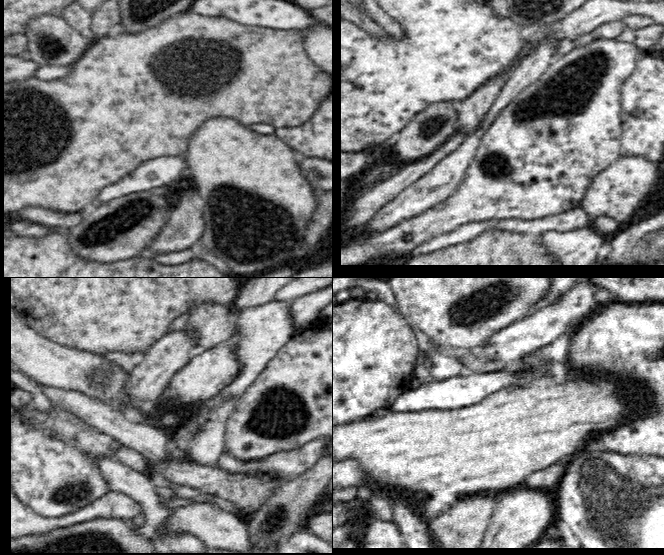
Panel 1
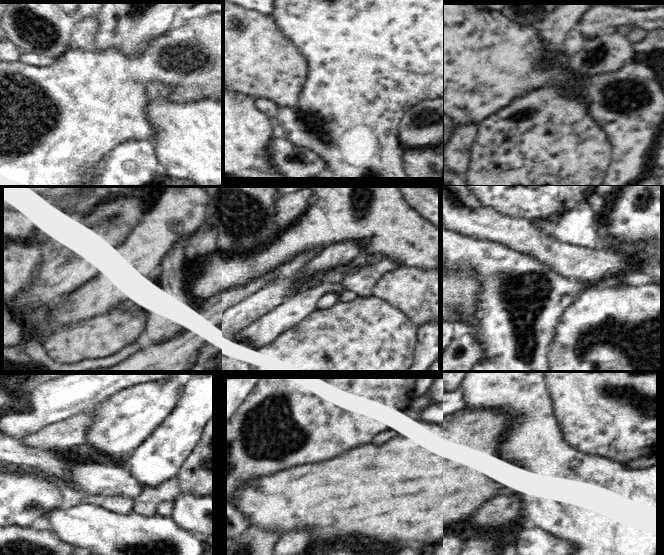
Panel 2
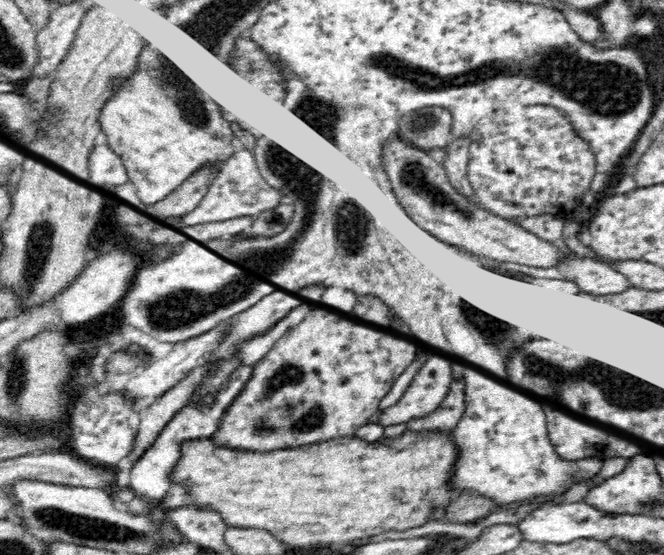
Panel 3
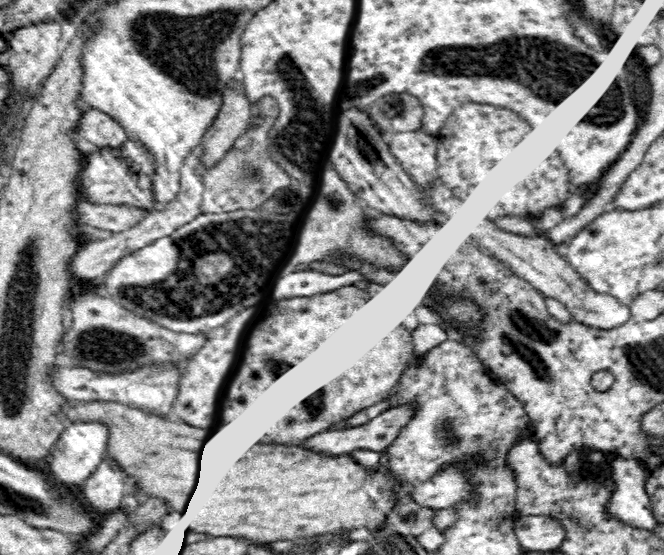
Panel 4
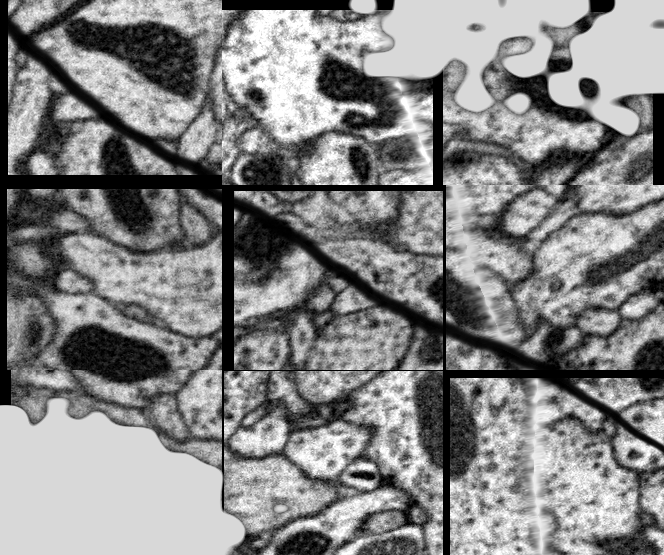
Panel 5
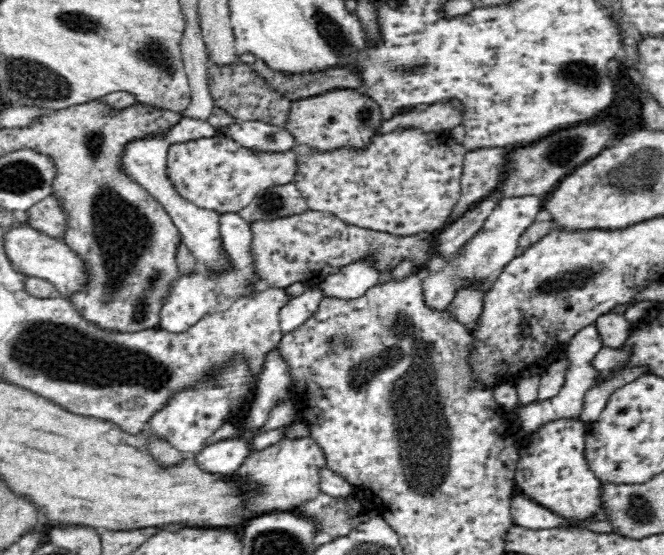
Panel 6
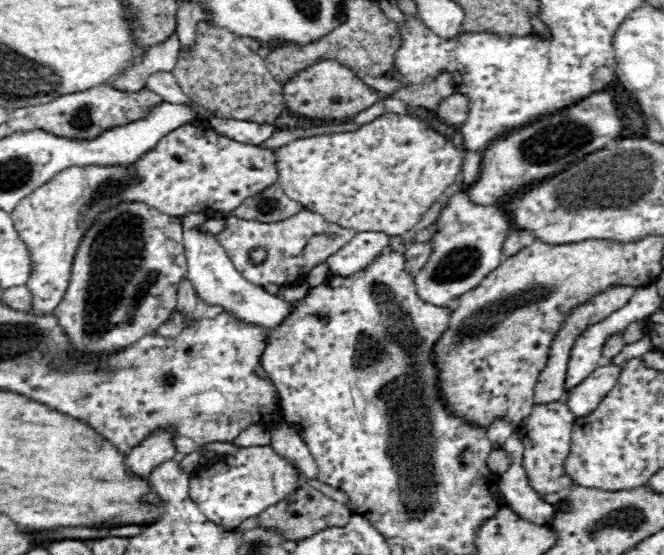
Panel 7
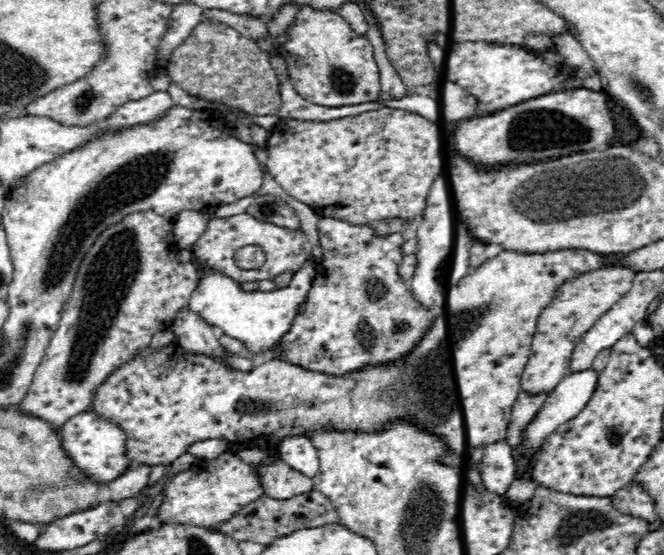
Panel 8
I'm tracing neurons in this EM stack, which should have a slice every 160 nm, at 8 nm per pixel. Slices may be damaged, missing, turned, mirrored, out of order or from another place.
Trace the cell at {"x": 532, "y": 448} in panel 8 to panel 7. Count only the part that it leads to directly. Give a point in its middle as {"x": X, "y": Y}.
{"x": 582, "y": 400}

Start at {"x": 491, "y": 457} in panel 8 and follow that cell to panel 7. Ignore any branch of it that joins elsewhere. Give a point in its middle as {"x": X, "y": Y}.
{"x": 513, "y": 487}

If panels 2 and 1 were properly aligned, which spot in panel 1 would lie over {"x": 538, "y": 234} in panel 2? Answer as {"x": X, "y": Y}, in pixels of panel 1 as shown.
{"x": 545, "y": 232}

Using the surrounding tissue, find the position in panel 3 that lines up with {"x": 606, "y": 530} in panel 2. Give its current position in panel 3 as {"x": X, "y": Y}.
{"x": 627, "y": 502}

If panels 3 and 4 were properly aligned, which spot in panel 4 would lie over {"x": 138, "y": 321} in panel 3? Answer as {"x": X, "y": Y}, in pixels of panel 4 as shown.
{"x": 146, "y": 309}

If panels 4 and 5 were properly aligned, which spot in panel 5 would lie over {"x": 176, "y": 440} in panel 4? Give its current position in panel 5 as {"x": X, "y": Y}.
{"x": 188, "y": 444}

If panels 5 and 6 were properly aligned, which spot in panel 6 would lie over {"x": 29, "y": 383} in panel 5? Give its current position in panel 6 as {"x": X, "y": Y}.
{"x": 13, "y": 388}

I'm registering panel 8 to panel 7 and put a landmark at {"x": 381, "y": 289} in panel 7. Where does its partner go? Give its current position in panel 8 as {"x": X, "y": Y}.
{"x": 394, "y": 288}

